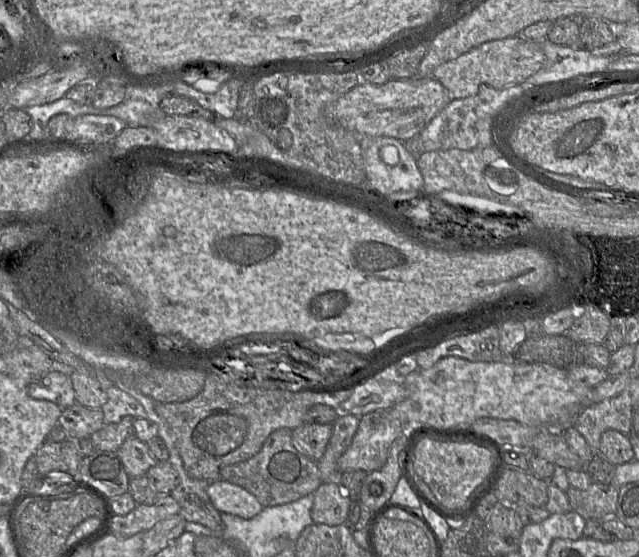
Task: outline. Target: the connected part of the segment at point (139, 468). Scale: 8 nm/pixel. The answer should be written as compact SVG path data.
M134 434L126 438L117 453L130 478L146 475L149 468L158 462L151 454L147 443Z

